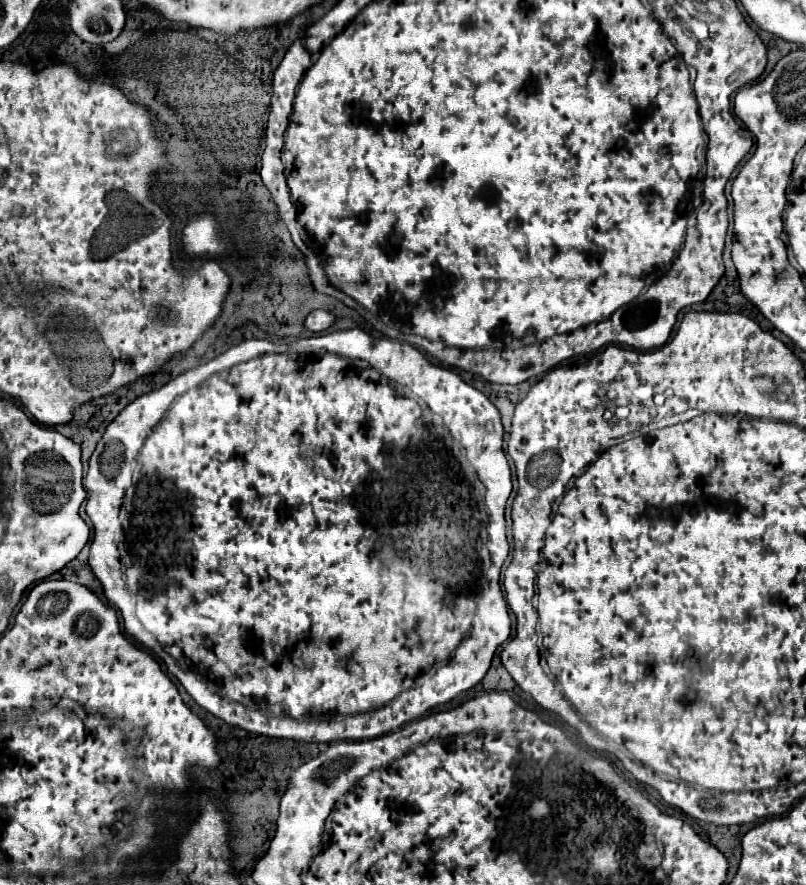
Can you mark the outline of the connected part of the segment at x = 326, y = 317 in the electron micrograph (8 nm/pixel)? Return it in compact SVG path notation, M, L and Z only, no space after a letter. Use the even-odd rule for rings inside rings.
M314 310L310 312L306 318L304 318L304 328L310 330L310 332L326 332L330 328L330 324L334 322L334 316L326 310Z

